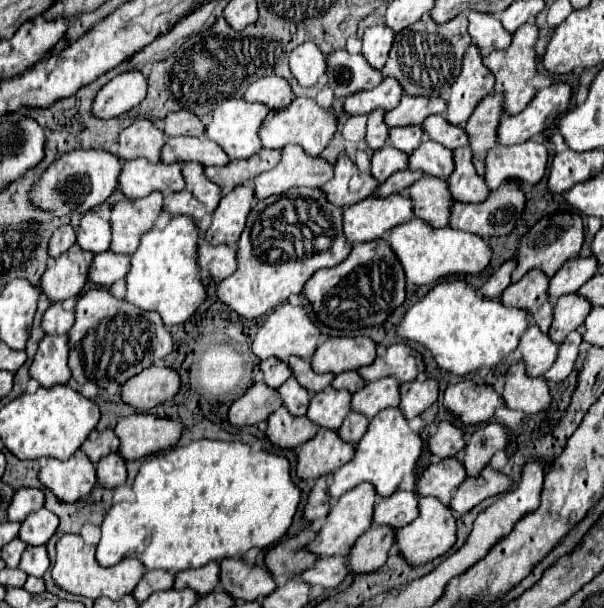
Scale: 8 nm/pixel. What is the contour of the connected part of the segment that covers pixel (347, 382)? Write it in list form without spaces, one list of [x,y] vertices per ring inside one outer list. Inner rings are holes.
[[[344,371],[344,373],[336,375],[334,381],[332,381],[334,389],[348,389],[350,393],[356,393],[364,385],[366,385],[366,381],[360,377],[358,371]]]

